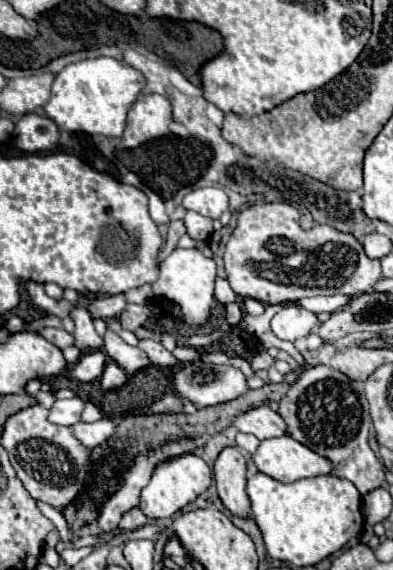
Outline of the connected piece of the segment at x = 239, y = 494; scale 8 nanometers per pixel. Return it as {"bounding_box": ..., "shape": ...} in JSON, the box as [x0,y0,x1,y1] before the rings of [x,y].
{"bounding_box":[214,447,252,519],"shape":[[[226,447],[214,465],[214,477],[218,485],[218,497],[224,507],[240,519],[248,519],[252,515],[252,503],[246,495],[246,461],[244,455]]]}

